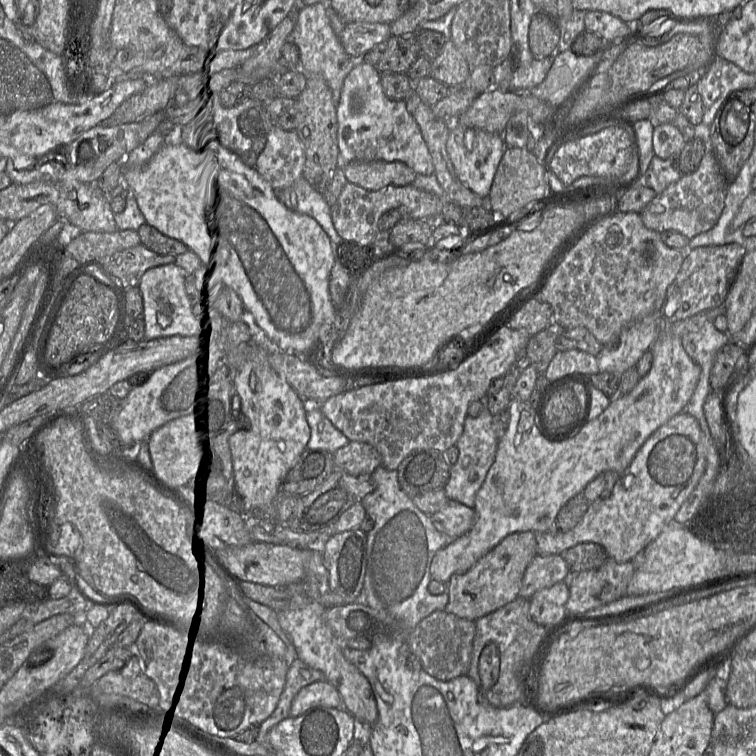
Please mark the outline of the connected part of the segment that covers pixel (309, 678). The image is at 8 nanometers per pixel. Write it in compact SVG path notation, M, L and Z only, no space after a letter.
M298 658L293 659L288 668L286 684L276 709L267 720L258 726L261 734L266 734L265 744L267 744L267 733L289 717L291 703L297 693L314 682L324 680L325 676L321 671L307 666Z

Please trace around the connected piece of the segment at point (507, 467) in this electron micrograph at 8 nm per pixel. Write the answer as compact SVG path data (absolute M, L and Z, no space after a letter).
M661 330L649 350L653 356L649 372L639 379L629 393L618 398L611 398L609 406L598 417L585 422L571 436L562 439L549 438L545 430L541 430L536 409L528 401L516 398L511 400L508 406L510 413L508 427L498 440L495 460L475 497L474 524L467 533L451 540L446 547L436 552L430 565L432 579L448 583L453 574L461 574L469 570L481 557L511 533L558 531L555 529L555 518L559 510L571 498L583 492L590 481L605 471L623 473L649 436L684 410L697 386L701 373L700 366L689 357L683 348L681 337L670 332Z

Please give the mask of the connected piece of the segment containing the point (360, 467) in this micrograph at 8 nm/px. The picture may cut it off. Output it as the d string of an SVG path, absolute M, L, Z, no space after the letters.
M350 441L334 453L334 470L349 475L371 475L380 465L382 465L380 453L367 443Z

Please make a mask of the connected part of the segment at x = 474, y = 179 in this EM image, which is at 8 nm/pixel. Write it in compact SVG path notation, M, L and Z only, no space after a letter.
M449 123L447 151L459 180L473 193L487 199L494 175L507 146L502 135Z

